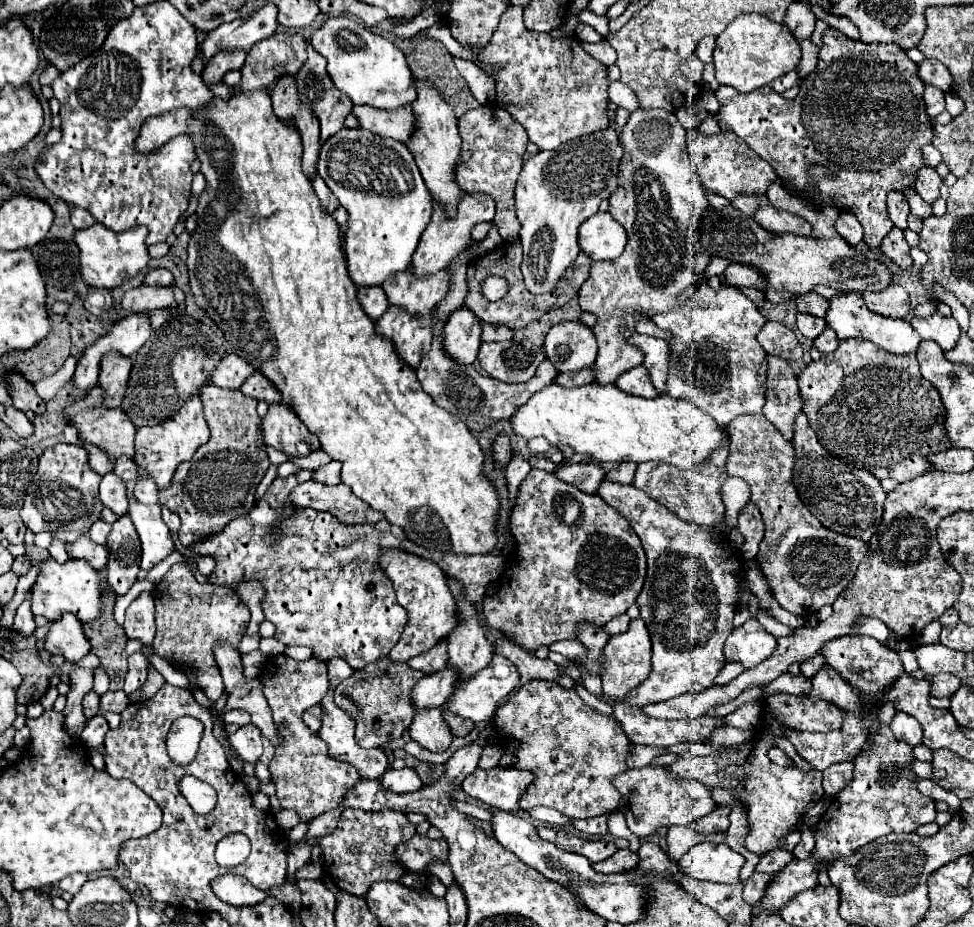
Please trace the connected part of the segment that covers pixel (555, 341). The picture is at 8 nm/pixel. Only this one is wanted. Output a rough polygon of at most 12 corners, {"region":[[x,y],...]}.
{"region":[[578,321],[554,325],[544,353],[558,373],[588,369],[596,337]]}

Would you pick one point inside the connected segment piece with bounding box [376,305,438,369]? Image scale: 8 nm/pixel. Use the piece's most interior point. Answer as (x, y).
(412, 336)

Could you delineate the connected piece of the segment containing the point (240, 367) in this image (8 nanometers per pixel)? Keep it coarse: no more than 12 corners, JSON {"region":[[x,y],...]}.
{"region":[[238,355],[222,357],[210,385],[240,389],[252,367]]}

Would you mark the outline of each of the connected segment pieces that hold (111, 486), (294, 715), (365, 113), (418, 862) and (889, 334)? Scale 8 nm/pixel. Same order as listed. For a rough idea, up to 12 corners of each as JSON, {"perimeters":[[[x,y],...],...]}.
{"perimeters":[[[114,473],[102,477],[100,501],[116,517],[128,511],[126,483]],[[282,653],[258,675],[284,739],[268,765],[282,809],[336,809],[360,779],[302,713],[326,663]],[[354,105],[360,127],[406,143],[416,127],[410,105]],[[414,835],[394,855],[410,873],[432,859],[446,861],[444,837]],[[860,293],[830,299],[826,323],[838,339],[864,339],[914,353],[906,319],[872,313]]]}

